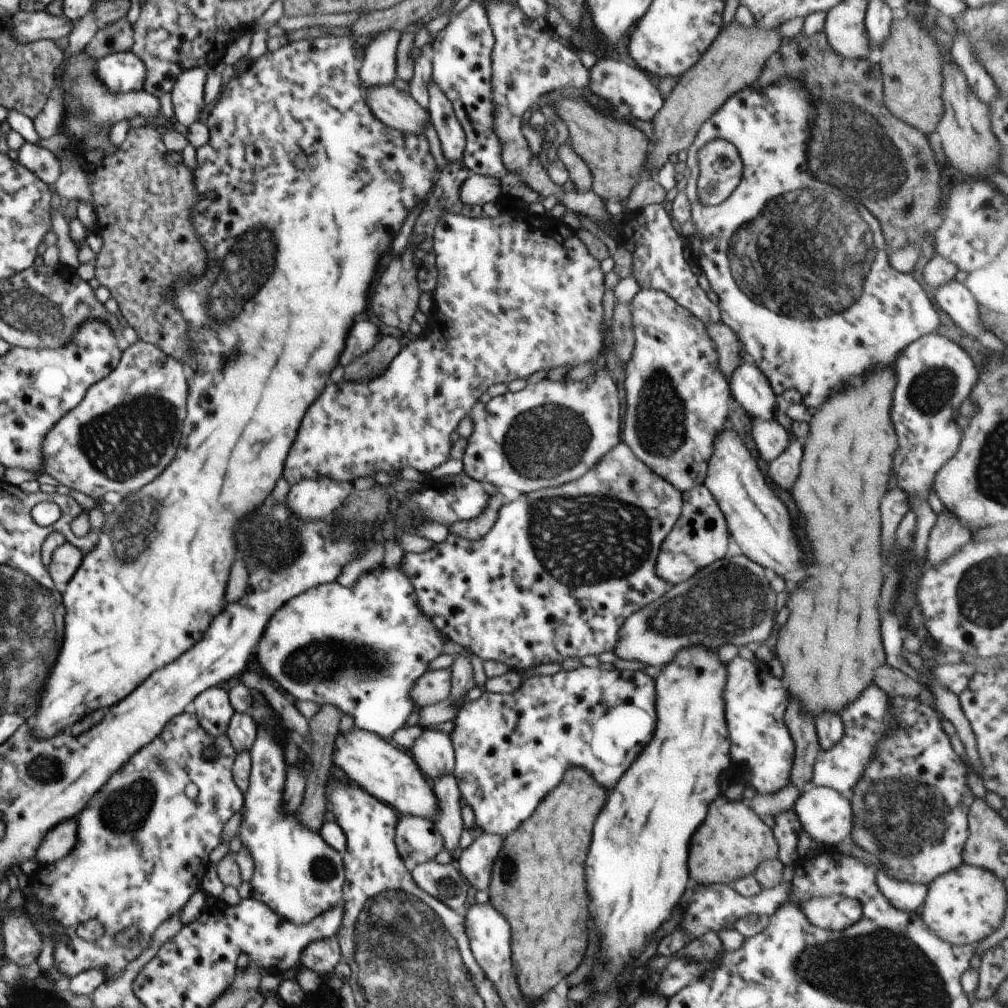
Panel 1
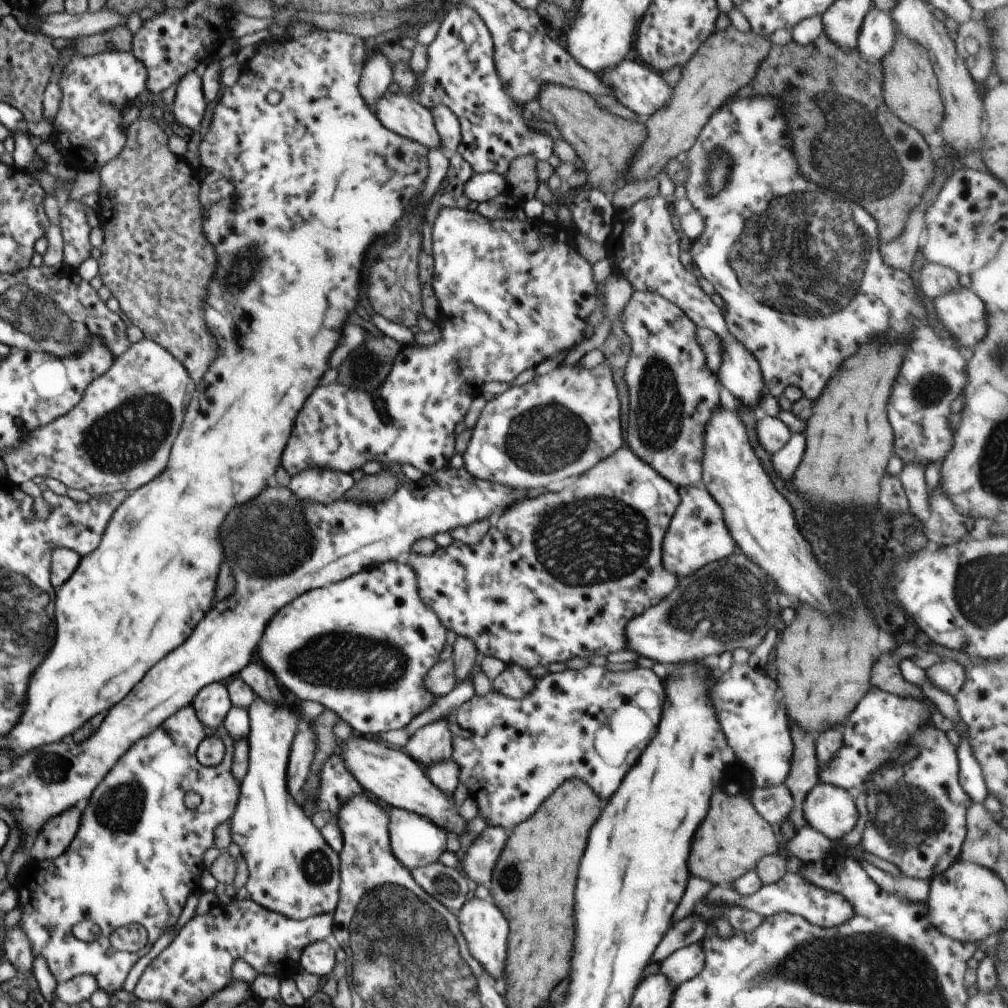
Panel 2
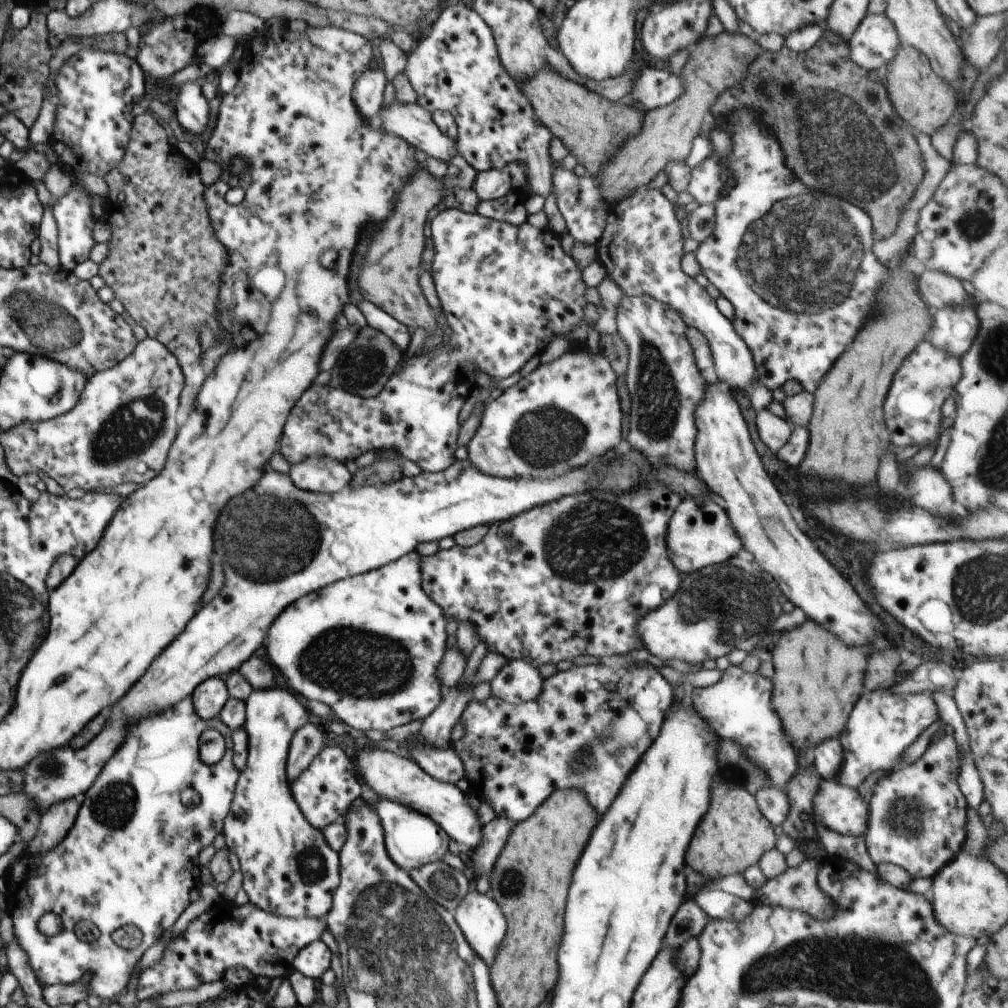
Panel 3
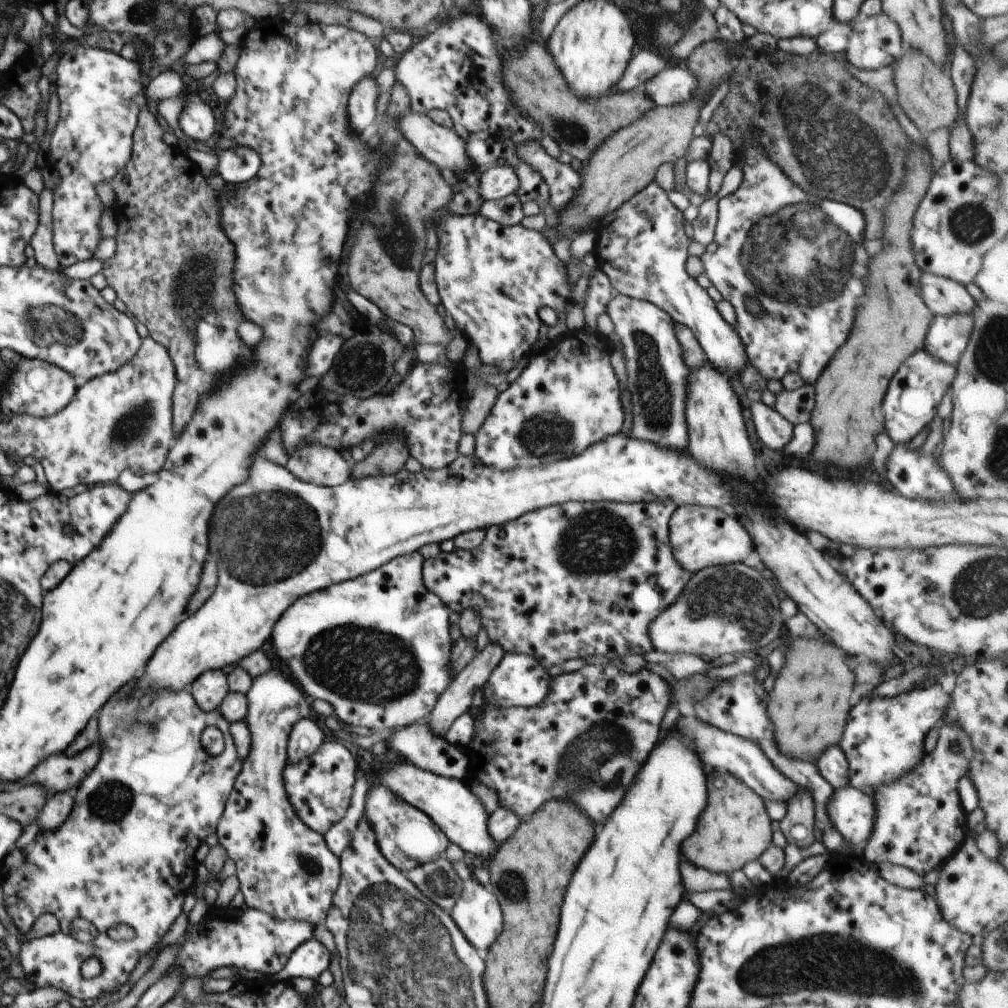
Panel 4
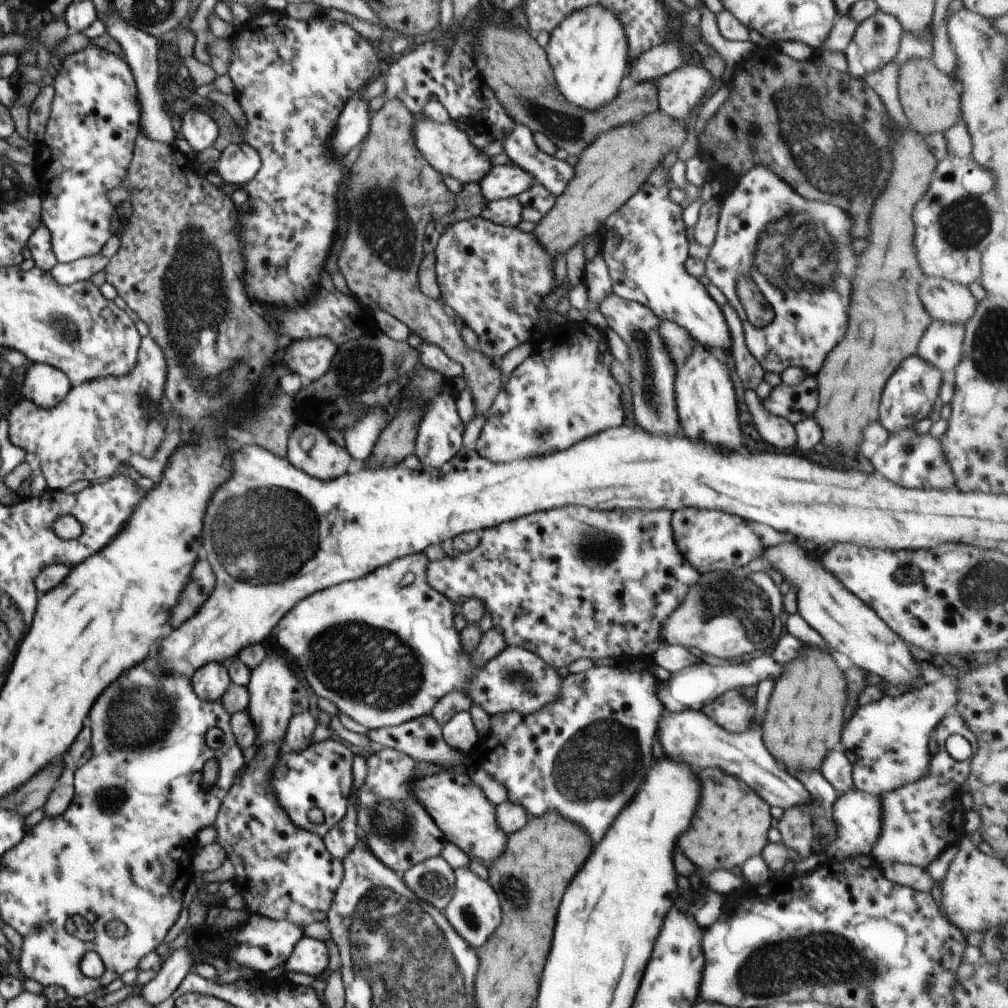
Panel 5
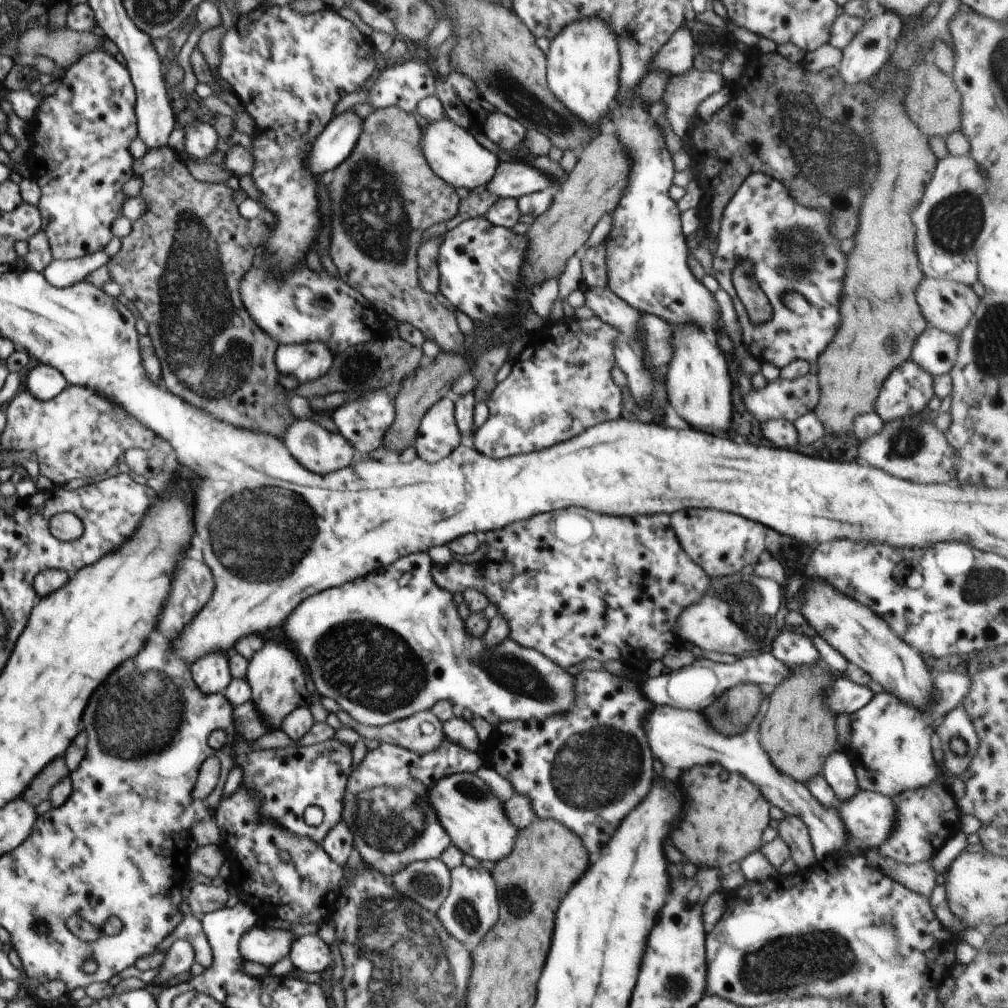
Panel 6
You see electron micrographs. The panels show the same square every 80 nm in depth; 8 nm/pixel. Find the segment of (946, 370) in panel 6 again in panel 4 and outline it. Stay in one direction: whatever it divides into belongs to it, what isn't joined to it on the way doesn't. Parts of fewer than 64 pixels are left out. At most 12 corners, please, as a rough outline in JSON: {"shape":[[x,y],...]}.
{"shape":[[971,313],[935,315],[924,350],[958,365],[974,328]]}

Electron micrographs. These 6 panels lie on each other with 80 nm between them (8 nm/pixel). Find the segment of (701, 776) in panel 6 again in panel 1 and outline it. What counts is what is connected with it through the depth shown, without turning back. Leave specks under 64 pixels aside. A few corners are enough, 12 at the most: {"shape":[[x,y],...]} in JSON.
{"shape":[[724,790],[690,842],[690,878],[733,884],[779,858],[773,829]]}

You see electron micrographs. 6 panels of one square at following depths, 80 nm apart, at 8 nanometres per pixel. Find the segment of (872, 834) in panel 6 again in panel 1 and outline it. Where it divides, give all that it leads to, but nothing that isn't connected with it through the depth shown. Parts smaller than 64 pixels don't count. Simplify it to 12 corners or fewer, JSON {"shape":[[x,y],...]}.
{"shape":[[811,786],[793,809],[816,843],[851,836],[851,801],[830,787]]}

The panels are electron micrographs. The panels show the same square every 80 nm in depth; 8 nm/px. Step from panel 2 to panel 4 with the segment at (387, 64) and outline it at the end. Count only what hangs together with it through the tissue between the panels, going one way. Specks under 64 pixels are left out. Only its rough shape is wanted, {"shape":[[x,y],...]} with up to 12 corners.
{"shape":[[371,75],[354,85],[347,104],[353,133],[376,118],[379,88]]}

